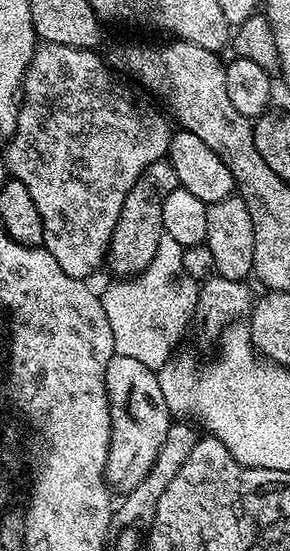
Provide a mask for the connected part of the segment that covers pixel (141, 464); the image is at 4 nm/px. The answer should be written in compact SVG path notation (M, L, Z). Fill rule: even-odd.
M112 356L110 366L106 366L106 390L112 433L104 477L113 493L125 494L150 474L162 442L166 442L170 413L166 398L162 398L159 375L137 359Z

